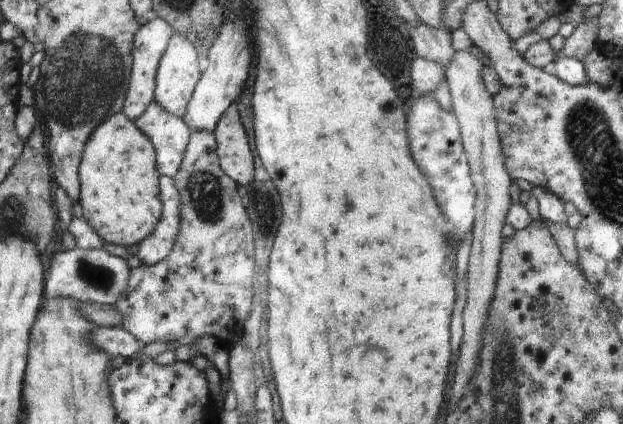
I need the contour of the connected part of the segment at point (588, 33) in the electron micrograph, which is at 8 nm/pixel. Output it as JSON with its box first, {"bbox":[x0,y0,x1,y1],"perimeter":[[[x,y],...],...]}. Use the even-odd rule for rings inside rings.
{"bbox":[555,18,598,61],"perimeter":[[[590,18],[588,22],[582,22],[573,31],[573,34],[564,39],[562,50],[555,53],[555,58],[577,58],[583,61],[592,50],[598,47],[597,42],[597,18]]]}

